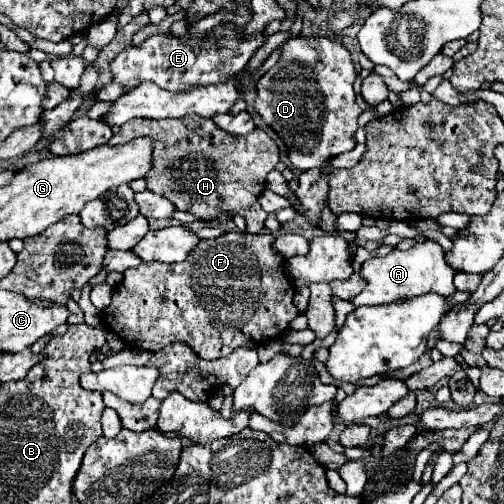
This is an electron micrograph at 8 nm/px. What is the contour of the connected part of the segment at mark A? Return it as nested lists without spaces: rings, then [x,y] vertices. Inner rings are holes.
[[[435,240],[417,242],[413,248],[409,248],[405,252],[395,248],[387,256],[369,258],[367,262],[363,262],[361,278],[367,282],[367,286],[351,302],[359,308],[359,306],[389,304],[389,302],[419,296],[419,294],[425,294],[425,292],[437,292],[441,296],[453,296],[453,292],[455,292],[453,274],[455,274],[455,270],[451,270],[447,266],[445,252]]]

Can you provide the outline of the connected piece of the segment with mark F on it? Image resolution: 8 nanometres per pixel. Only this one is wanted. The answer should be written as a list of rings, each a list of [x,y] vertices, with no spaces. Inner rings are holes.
[[[229,232],[229,234],[223,234],[215,240],[201,240],[199,246],[187,256],[187,260],[179,262],[179,264],[163,264],[163,262],[145,262],[145,264],[139,264],[137,268],[129,268],[123,276],[123,282],[119,286],[113,288],[113,300],[111,304],[103,310],[103,322],[105,326],[117,334],[127,346],[131,348],[143,348],[143,350],[161,350],[163,346],[171,344],[171,342],[185,342],[187,346],[191,346],[195,350],[195,354],[199,354],[203,360],[217,360],[217,358],[225,358],[229,356],[235,348],[239,348],[241,344],[247,344],[247,342],[254,342],[256,345],[263,345],[267,341],[281,335],[285,335],[289,331],[291,320],[299,314],[297,306],[293,304],[293,294],[295,294],[295,286],[291,284],[291,280],[287,278],[285,270],[283,270],[283,258],[279,254],[273,252],[271,248],[271,242],[273,242],[273,234],[245,234],[245,232]]]

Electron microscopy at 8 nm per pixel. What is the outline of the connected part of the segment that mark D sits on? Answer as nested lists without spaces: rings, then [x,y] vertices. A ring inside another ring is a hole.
[[[315,36],[315,38],[295,38],[283,46],[283,54],[275,66],[271,66],[261,80],[257,82],[257,100],[255,110],[263,116],[263,120],[283,138],[289,148],[289,160],[297,170],[319,168],[331,156],[347,152],[355,148],[353,134],[357,130],[357,118],[363,112],[355,102],[355,68],[347,48],[331,38]]]

